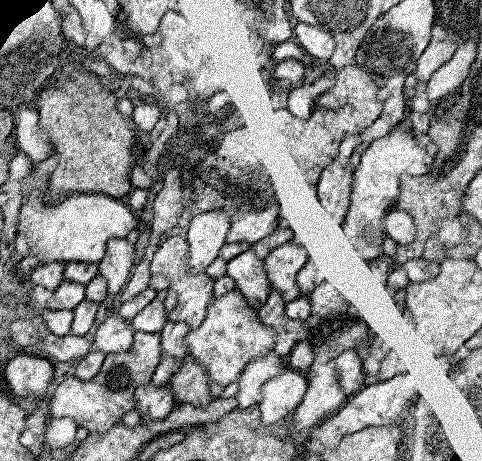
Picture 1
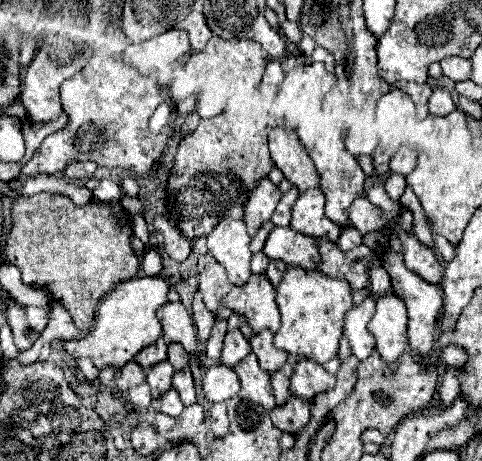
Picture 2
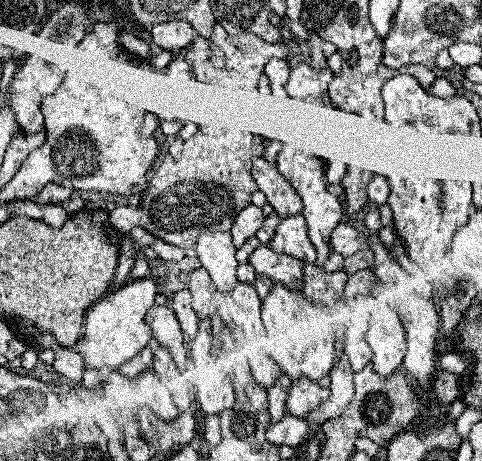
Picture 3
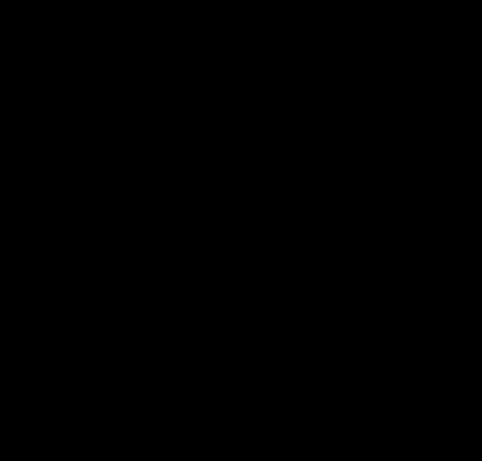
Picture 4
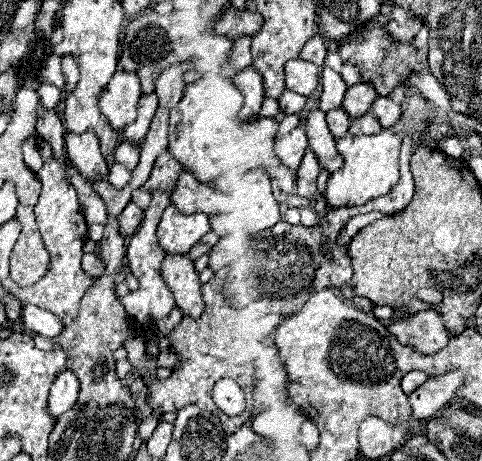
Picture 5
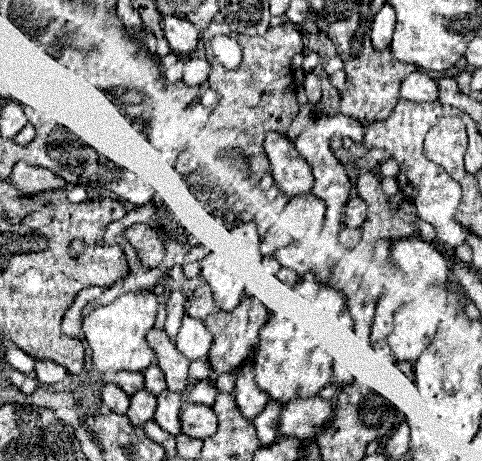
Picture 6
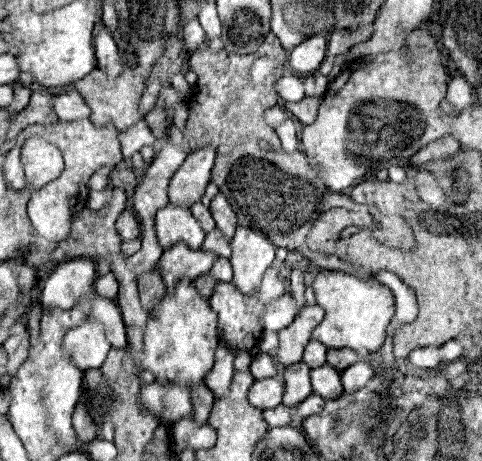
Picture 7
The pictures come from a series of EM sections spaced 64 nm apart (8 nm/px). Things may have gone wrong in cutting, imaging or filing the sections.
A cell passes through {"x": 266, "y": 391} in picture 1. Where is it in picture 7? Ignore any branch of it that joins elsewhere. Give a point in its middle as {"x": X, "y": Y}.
{"x": 86, "y": 348}

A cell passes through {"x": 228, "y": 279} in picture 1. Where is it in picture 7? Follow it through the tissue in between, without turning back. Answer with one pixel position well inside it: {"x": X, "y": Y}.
{"x": 205, "y": 285}

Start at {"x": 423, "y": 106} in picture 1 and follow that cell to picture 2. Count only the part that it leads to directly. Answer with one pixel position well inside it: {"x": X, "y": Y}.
{"x": 292, "y": 31}

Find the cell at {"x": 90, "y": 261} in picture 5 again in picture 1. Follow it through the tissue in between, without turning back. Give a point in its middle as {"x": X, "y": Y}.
{"x": 418, "y": 272}

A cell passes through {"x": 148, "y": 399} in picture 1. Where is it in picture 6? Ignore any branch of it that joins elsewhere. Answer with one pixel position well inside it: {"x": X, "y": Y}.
{"x": 282, "y": 455}

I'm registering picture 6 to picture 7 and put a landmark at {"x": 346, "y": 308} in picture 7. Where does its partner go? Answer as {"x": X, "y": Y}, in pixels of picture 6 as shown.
{"x": 126, "y": 329}

